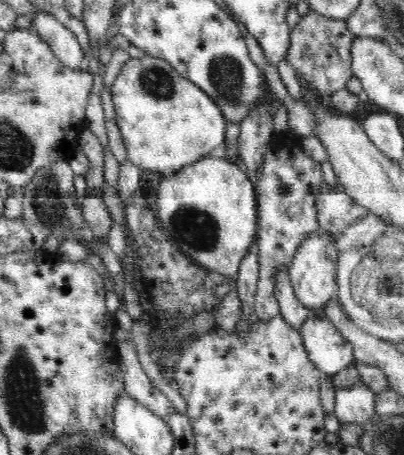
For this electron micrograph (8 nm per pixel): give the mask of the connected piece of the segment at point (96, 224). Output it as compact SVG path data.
M100 190L94 194L85 193L80 199L81 215L95 239L106 237L112 227L112 217L99 193Z

